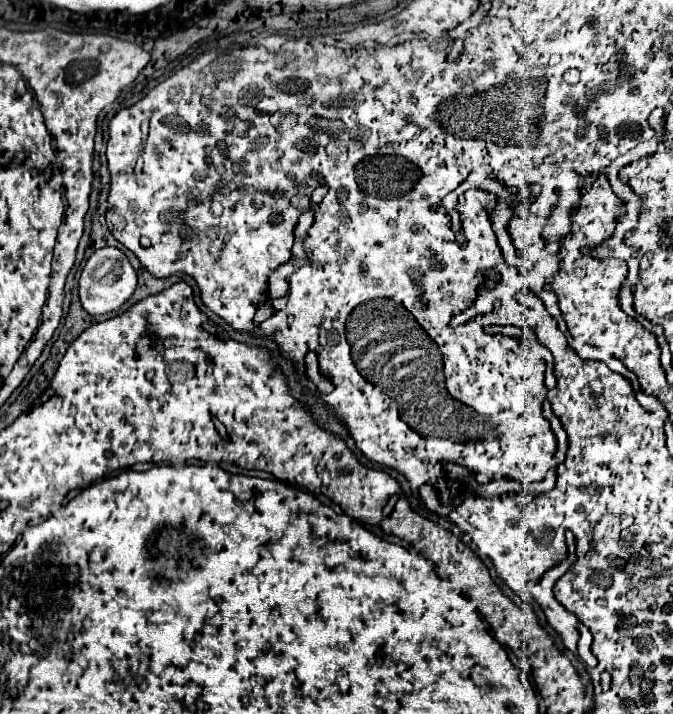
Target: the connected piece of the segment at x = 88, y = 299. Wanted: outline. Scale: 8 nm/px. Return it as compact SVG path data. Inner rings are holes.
M102 247L94 251L86 261L86 267L78 281L80 303L94 317L120 309L132 297L134 289L136 289L136 271L132 269L128 257L116 247Z

